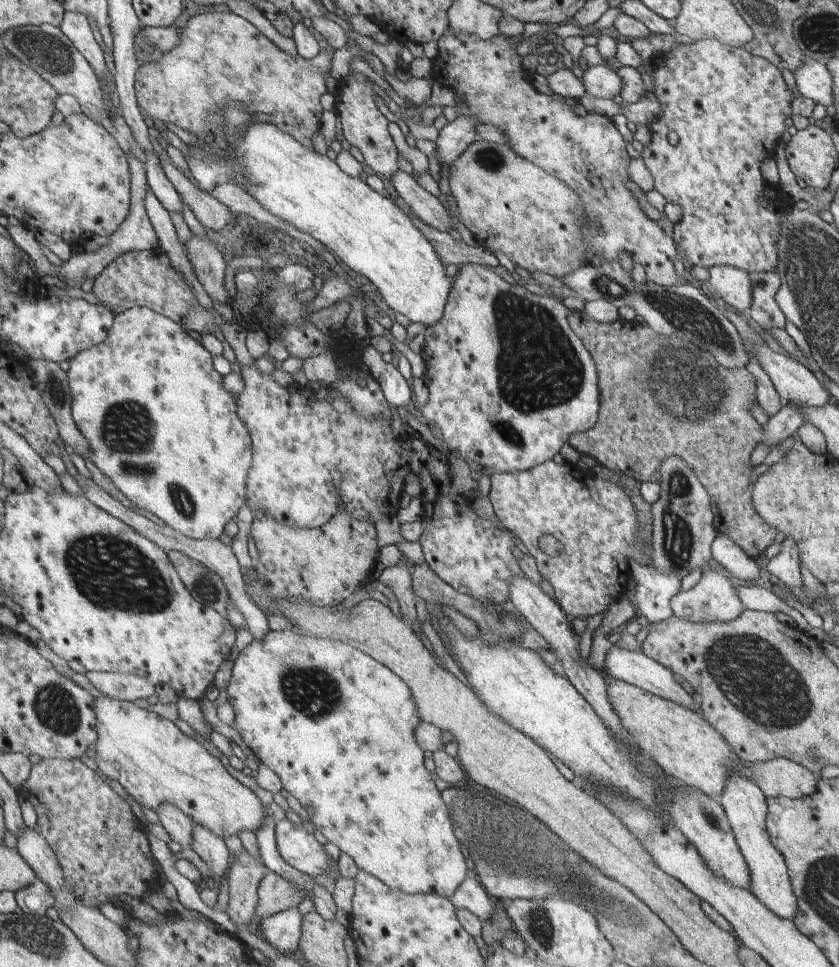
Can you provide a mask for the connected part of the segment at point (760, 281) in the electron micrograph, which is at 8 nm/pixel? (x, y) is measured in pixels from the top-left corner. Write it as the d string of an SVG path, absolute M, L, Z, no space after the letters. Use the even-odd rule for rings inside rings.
M775 272L750 273L752 283L751 307L748 317L756 320L762 328L781 328L786 326L786 318L778 303L776 293L781 287L780 275Z

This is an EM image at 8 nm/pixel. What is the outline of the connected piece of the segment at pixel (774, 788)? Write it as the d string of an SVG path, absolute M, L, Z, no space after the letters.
M784 757L749 764L751 778L764 796L797 799L815 791L816 778L806 767Z

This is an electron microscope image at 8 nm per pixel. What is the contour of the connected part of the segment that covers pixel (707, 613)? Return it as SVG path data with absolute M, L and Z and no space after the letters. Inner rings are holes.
M715 565L704 569L701 580L687 592L679 592L671 600L674 616L693 623L730 622L744 610L740 598L734 592L738 582Z

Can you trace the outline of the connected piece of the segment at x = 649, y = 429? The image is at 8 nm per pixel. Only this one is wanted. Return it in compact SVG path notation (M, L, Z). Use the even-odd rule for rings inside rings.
M572 310L568 315L570 328L582 340L586 348L590 351L595 365L597 366L597 374L599 376L599 417L592 429L584 432L577 432L570 435L568 442L582 454L589 454L596 459L598 464L603 464L610 470L631 476L634 480L660 482L659 464L662 459L668 458L668 455L680 455L697 474L699 482L704 485L707 490L711 502L711 511L713 512L713 520L715 522L718 534L728 535L728 538L735 542L750 558L756 560L764 554L764 550L773 544L775 535L777 534L774 527L770 526L762 517L759 516L755 506L753 505L753 490L755 489L756 480L752 482L750 474L752 471L751 454L758 443L763 442L763 426L760 425L756 418L752 415L752 405L757 402L757 382L745 368L742 366L729 369L722 366L720 362L713 357L711 352L703 350L699 346L690 341L684 340L677 336L664 337L658 334L650 325L640 325L635 320L627 321L619 318L614 322L603 323L590 318L584 311Z

